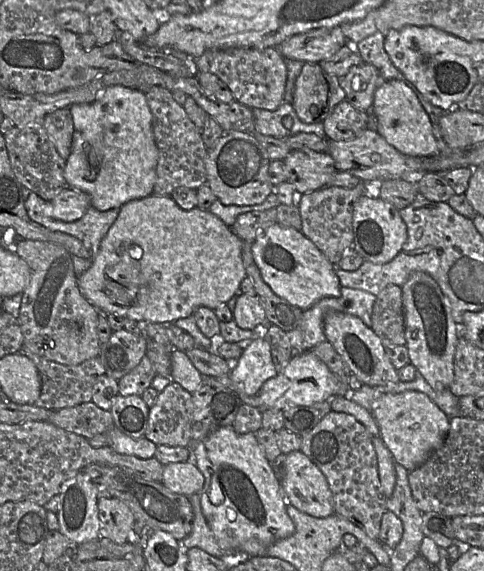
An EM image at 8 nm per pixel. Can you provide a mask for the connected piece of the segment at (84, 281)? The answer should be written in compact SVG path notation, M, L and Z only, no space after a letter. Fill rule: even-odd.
M151 194L140 199L129 201L120 208L119 214L102 240L90 268L77 278L78 287L83 296L96 308L107 314L115 314L123 318L130 318L141 322L174 323L178 319L187 318L199 307L216 309L220 304L227 304L233 297L238 296L242 280L247 276L243 259L241 240L219 217L208 210L194 208L183 210L170 196Z

